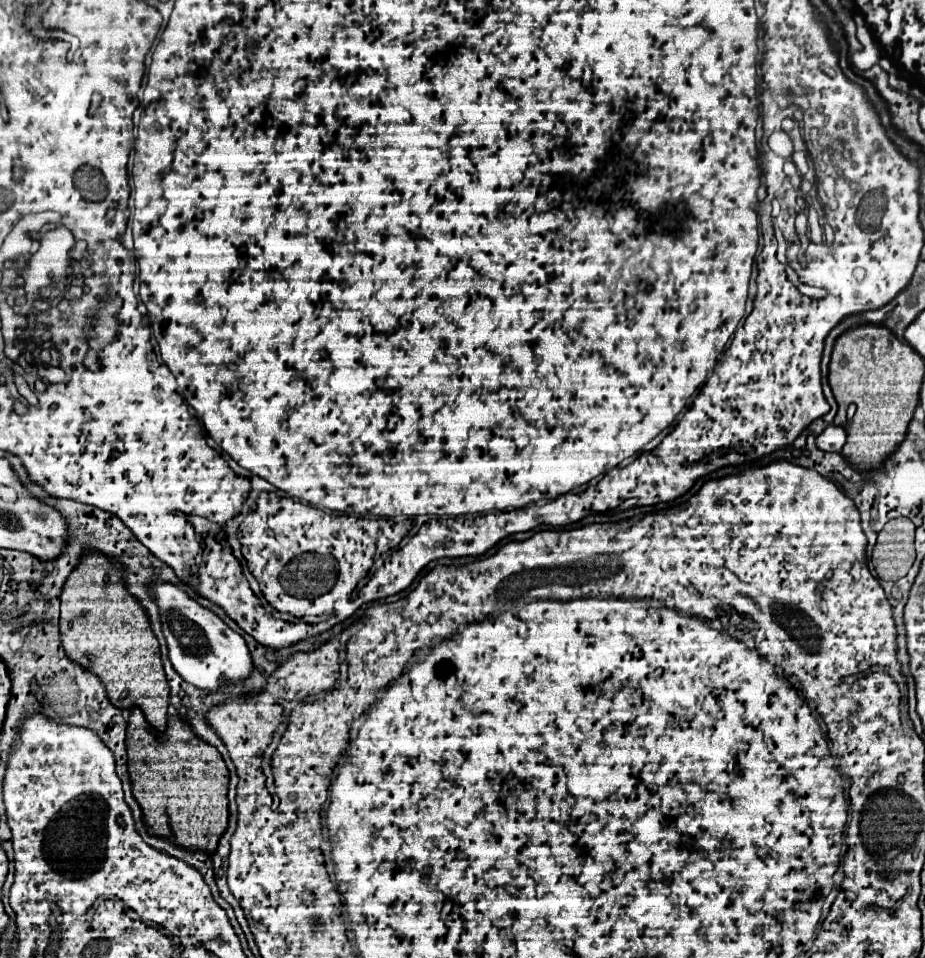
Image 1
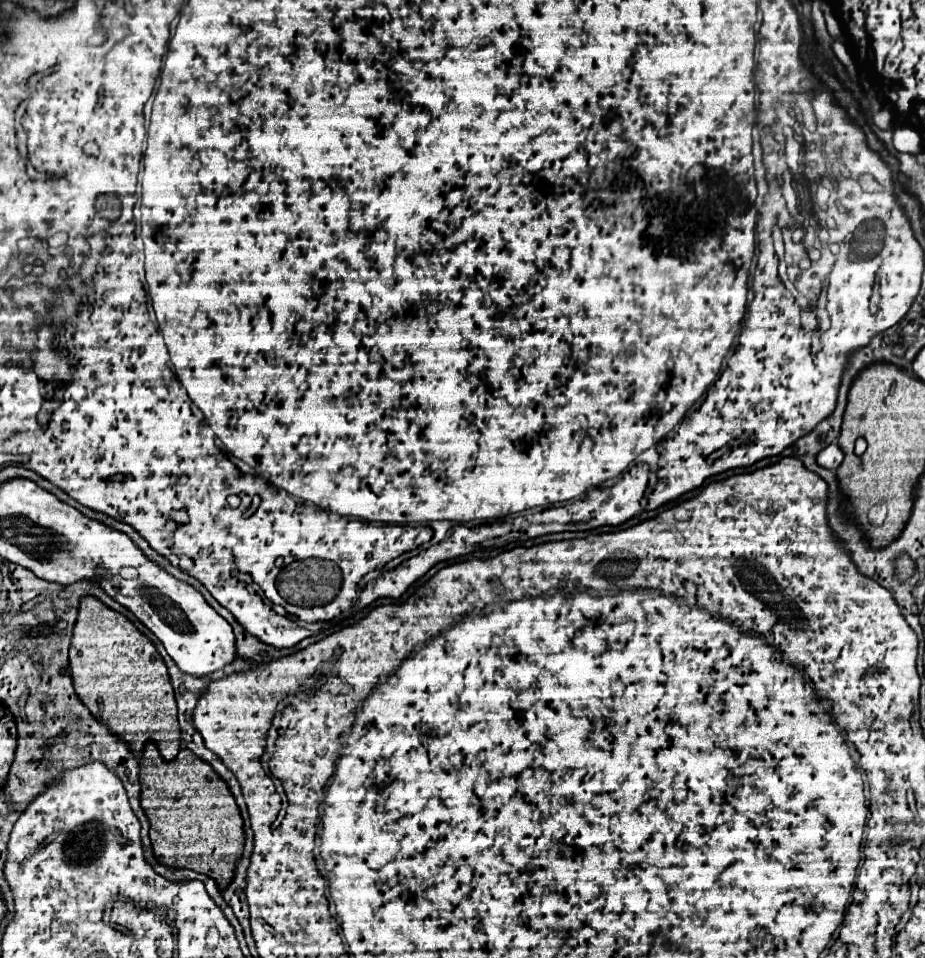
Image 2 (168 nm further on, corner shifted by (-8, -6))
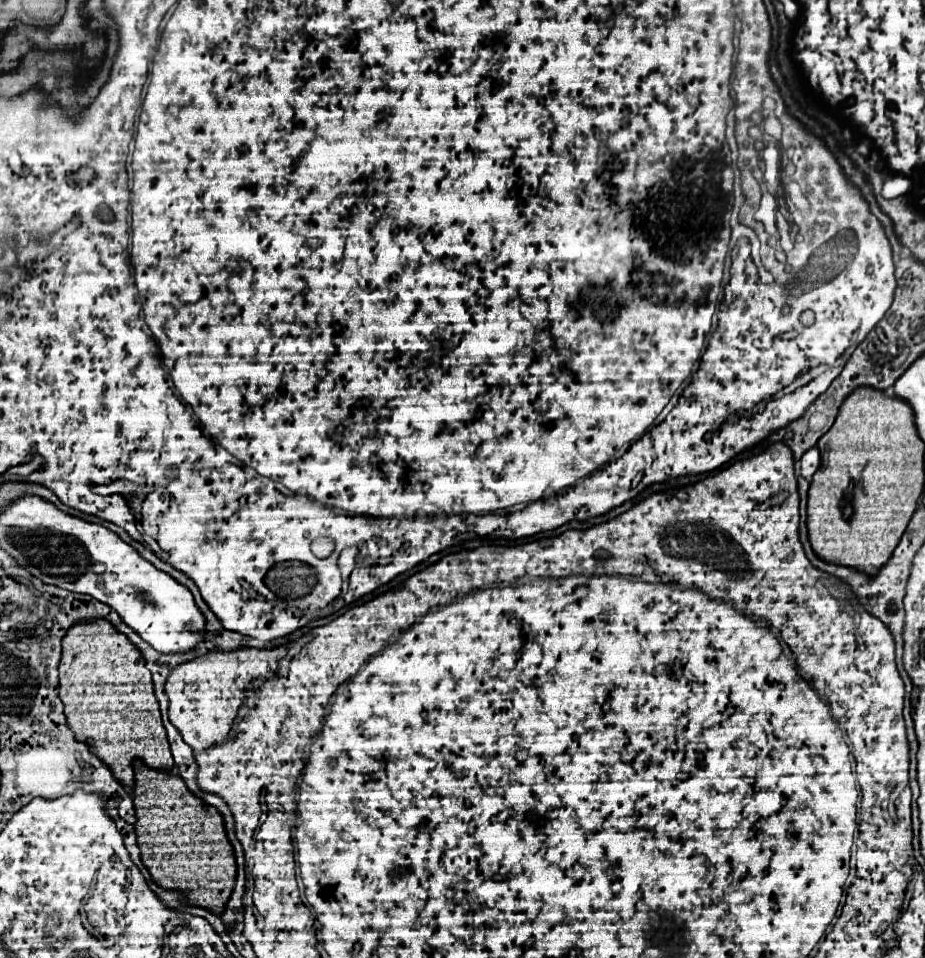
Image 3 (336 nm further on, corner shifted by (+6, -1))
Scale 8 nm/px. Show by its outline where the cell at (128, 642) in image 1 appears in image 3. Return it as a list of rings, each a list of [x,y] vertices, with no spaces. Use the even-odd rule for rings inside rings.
[[[110,622],[76,624],[62,640],[60,698],[70,730],[78,742],[86,742],[126,788],[134,788],[132,764],[140,758],[148,768],[174,768],[166,730],[162,726],[152,676],[136,646]]]

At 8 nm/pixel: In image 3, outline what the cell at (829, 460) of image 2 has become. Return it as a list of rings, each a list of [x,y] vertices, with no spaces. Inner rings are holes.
[[[810,448],[802,458],[800,458],[800,474],[810,480],[814,476],[814,472],[820,466],[820,452],[818,448]]]

